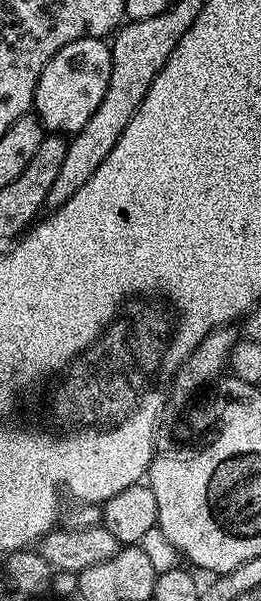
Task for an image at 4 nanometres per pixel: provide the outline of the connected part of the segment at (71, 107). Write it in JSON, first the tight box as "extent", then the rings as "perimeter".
{"extent":[33,36,112,134],"perimeter":[[[85,36],[76,42],[68,42],[42,67],[34,91],[33,115],[42,122],[50,134],[73,134],[79,132],[88,118],[96,114],[96,106],[108,90],[108,78],[112,74],[111,45],[97,36]]]}

